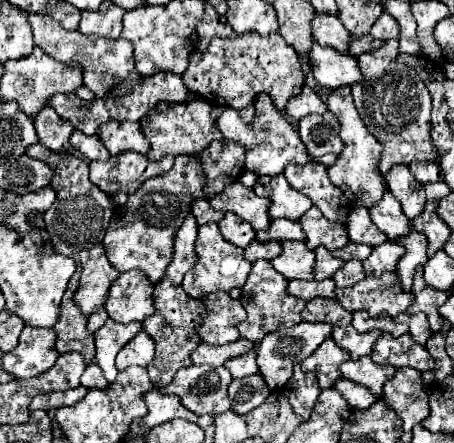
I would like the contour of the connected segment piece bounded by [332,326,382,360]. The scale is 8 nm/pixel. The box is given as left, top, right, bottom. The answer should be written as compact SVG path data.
M334 326L332 340L334 340L340 348L348 350L350 356L352 356L352 360L358 360L358 358L362 358L362 356L372 354L372 344L380 338L380 334L382 334L382 332L376 332L376 330L366 332L366 334L360 334L360 332L356 332L352 326L346 326L346 328Z

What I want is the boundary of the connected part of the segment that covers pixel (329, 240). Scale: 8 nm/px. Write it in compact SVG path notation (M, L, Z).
M312 206L300 218L300 224L304 228L306 246L310 250L316 250L318 246L326 246L328 250L338 250L350 242L346 226L344 224L332 224L328 218L324 218L320 208L316 208L316 206Z

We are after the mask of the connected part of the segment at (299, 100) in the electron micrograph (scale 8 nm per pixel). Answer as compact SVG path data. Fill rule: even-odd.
M304 86L302 92L294 96L292 100L288 100L286 104L286 114L292 120L300 120L308 114L322 114L322 112L326 112L326 104L320 100L320 96L310 86Z

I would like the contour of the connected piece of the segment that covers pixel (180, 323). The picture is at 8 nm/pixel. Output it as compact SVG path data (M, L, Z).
M188 216L182 224L182 228L176 234L174 240L174 258L170 262L170 266L166 268L166 276L154 286L154 304L156 304L156 312L144 320L144 330L156 340L156 356L154 360L148 364L148 374L150 380L154 384L154 388L164 388L174 380L174 374L184 368L190 366L190 354L200 346L200 336L196 332L196 326L202 322L204 316L204 302L188 296L182 290L182 278L188 270L194 268L196 264L196 252L194 252L194 242L196 242L196 234L198 234L198 224L192 216Z

